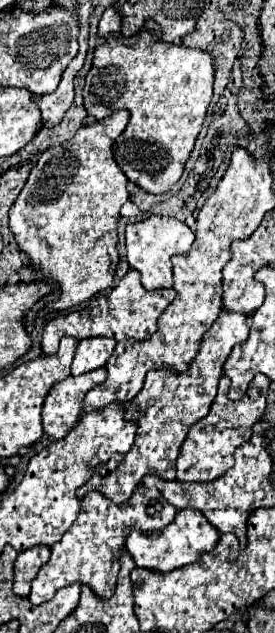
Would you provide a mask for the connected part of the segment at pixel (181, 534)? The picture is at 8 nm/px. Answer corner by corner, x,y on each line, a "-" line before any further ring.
188,509
188,511
178,511
172,525
168,525
160,533
140,535
138,531
132,531
132,535
128,535
128,539
126,539
126,551
134,559
136,567
144,567
144,569
164,575
168,571
180,569
184,565
196,563
200,559
200,555
204,555
216,547
218,539
220,539
220,533
216,531
216,527
212,527
212,523
208,523
208,519
200,511

